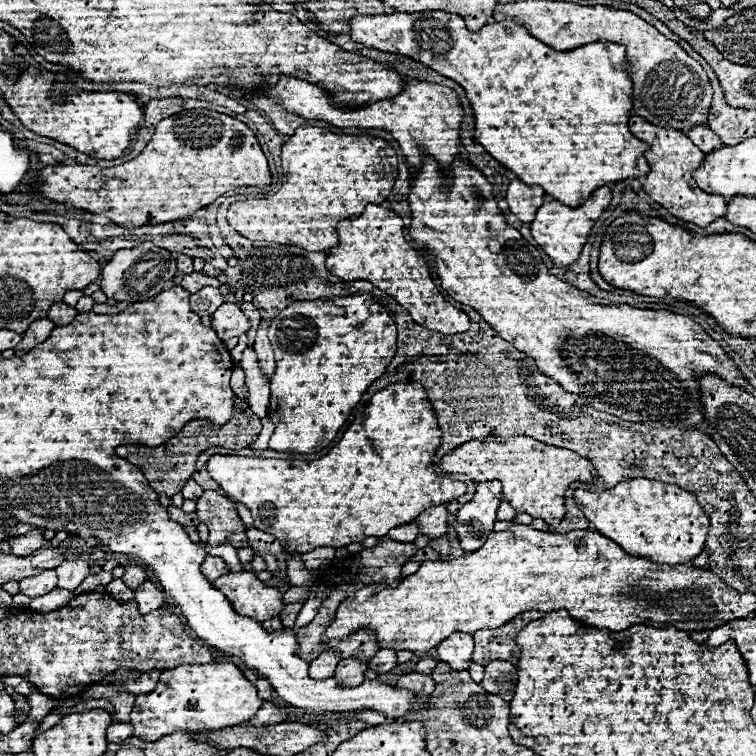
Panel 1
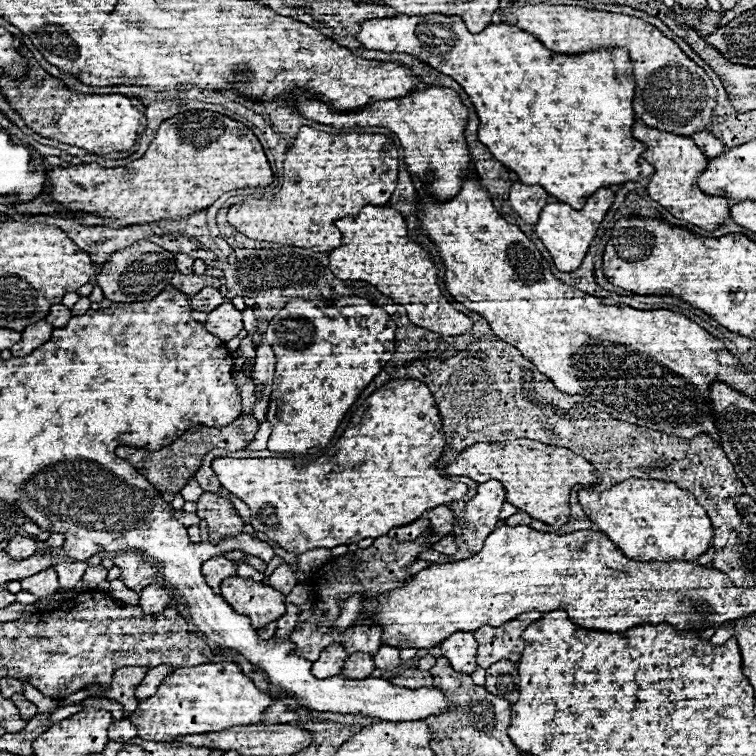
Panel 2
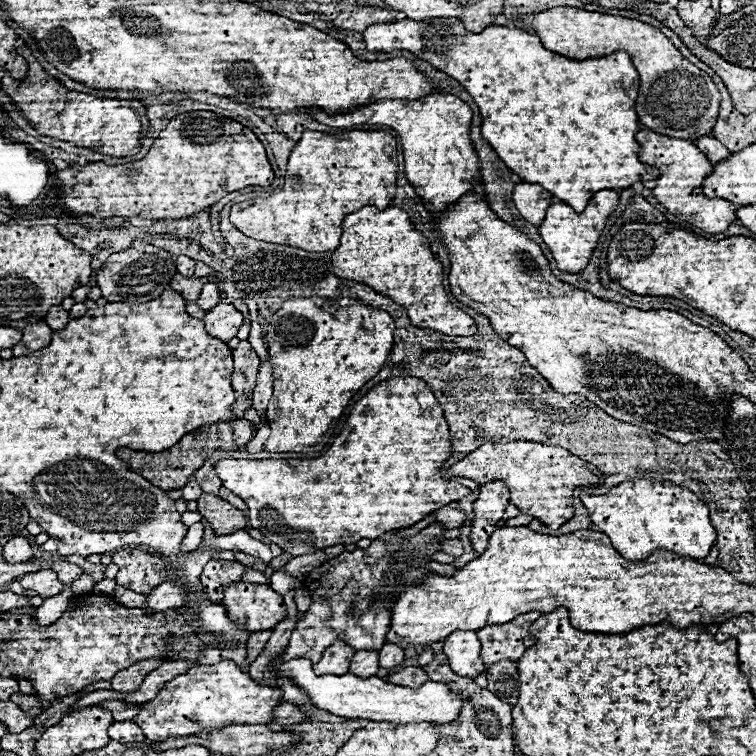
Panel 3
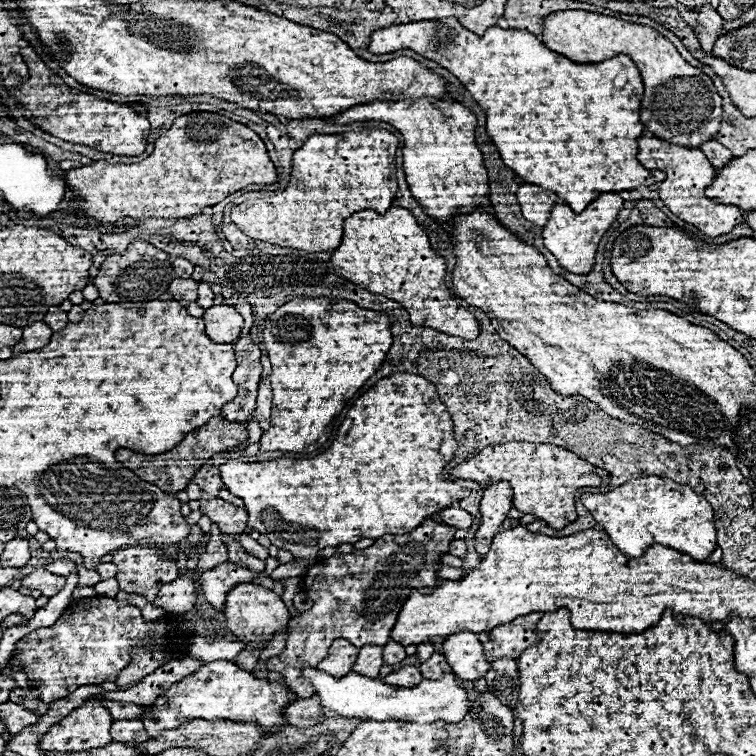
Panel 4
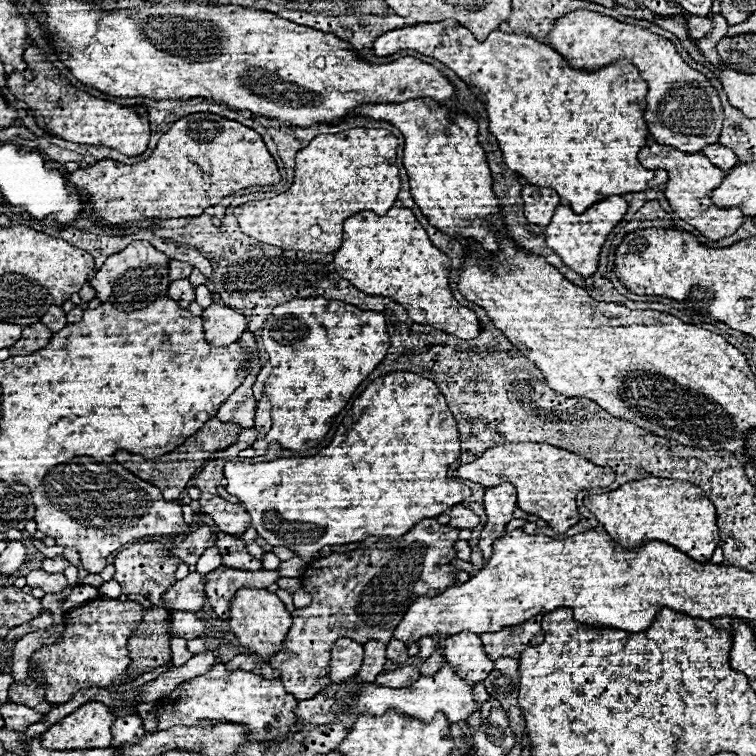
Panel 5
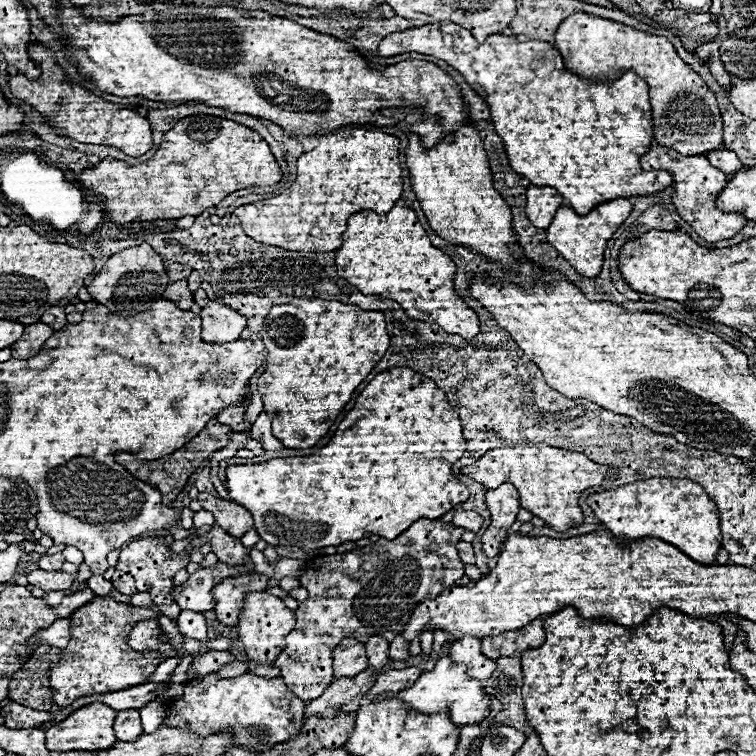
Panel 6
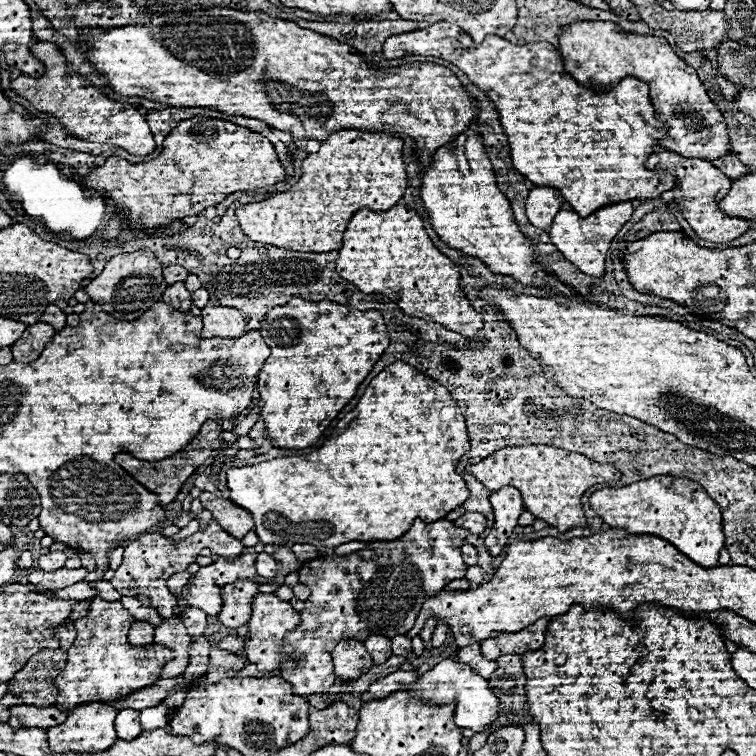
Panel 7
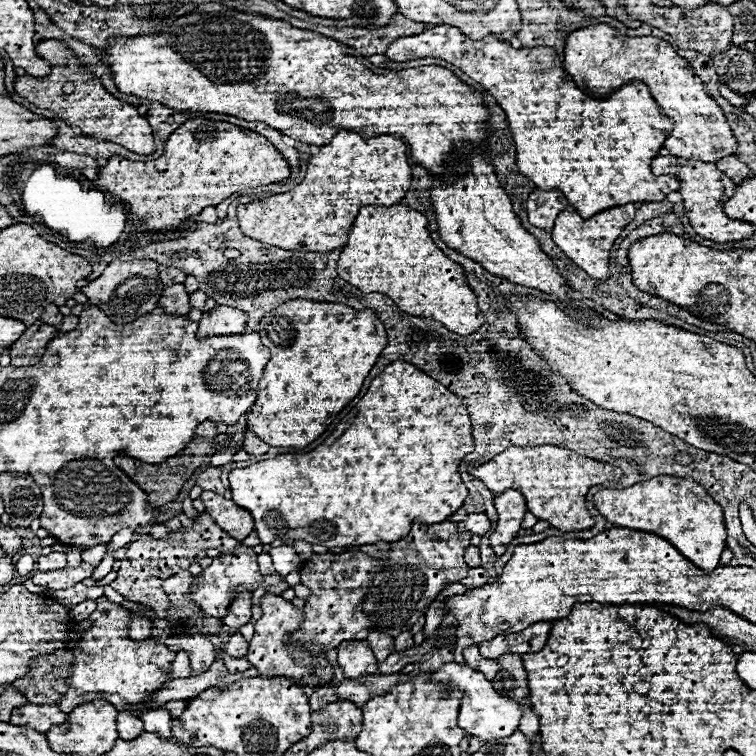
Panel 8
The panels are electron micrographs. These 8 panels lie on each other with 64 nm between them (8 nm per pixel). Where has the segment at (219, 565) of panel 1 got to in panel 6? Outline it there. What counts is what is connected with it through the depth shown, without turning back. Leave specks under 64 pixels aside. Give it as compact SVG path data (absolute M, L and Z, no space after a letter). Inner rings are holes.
M250 574L250 576L236 576L226 578L224 582L216 584L212 588L212 594L216 598L216 616L224 626L238 626L240 612L244 608L244 596L248 592L264 590L268 584L268 576L264 574Z

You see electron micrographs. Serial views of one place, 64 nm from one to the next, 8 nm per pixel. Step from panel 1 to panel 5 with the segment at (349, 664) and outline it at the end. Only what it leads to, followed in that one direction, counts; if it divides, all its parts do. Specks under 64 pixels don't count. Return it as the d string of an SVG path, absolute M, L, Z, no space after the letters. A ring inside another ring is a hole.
M370 640L368 644L364 644L364 662L362 662L358 676L366 682L374 682L386 662L388 662L386 644L378 640Z

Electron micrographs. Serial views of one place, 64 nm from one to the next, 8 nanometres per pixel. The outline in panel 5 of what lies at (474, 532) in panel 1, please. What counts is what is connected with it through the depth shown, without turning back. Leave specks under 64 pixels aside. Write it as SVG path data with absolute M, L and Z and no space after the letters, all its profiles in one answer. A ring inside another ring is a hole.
M510 482L488 488L484 494L484 508L488 514L488 524L480 534L478 546L482 550L482 556L488 558L494 550L494 540L498 540L506 532L506 524L514 518L512 514L516 508L516 488Z

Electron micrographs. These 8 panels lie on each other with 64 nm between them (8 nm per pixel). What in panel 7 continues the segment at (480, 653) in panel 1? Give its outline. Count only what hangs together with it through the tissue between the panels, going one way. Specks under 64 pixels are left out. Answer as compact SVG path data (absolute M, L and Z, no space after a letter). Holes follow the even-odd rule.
M536 620L534 624L530 624L522 632L500 634L496 638L482 640L480 642L482 656L486 656L490 660L496 660L498 656L504 656L504 654L524 654L524 652L534 652L534 650L542 648L548 622L550 620ZM494 650L498 654L494 654Z

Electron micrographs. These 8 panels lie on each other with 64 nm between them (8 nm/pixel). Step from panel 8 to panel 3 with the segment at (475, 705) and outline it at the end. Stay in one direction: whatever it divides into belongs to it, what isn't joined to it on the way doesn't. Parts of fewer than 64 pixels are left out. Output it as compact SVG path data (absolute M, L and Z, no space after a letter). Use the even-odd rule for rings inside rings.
M276 658L274 664L278 666L278 676L292 680L298 688L306 690L316 708L328 710L330 714L336 714L342 718L366 718L374 722L388 720L396 724L412 724L412 722L446 724L446 722L456 720L462 710L462 696L450 690L450 686L444 682L428 680L418 688L406 688L406 686L384 682L378 676L360 678L350 672L344 676L334 676L334 674L316 676L312 670L312 662L306 658L294 658L284 664L280 662L280 658Z

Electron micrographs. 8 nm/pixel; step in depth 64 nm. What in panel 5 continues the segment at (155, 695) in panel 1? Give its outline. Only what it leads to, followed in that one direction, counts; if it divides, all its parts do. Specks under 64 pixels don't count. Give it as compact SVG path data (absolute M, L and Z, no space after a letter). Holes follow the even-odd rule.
M216 664L204 676L182 682L174 692L170 692L158 710L158 728L172 728L174 724L182 726L200 726L200 722L232 722L248 726L248 742L270 742L288 734L298 722L296 716L298 700L284 690L280 678L266 680L254 672L234 672L228 674L224 664Z

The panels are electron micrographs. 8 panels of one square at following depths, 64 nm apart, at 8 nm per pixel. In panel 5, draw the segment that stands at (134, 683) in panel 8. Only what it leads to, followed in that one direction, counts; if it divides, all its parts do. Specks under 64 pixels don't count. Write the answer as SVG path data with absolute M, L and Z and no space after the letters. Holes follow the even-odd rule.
M102 596L102 600L92 600L92 602L86 602L74 610L70 610L64 616L66 630L62 634L62 642L52 644L52 646L42 646L40 650L34 652L34 658L30 660L30 664L36 666L36 668L32 668L32 672L38 672L38 674L42 672L42 676L46 678L46 700L50 700L50 704L66 704L72 700L72 696L78 690L122 686L122 684L134 682L132 678L142 676L142 674L128 676L130 674L128 668L132 664L132 658L126 648L130 634L140 624L140 614L144 614L144 608L138 602L122 602L122 600L112 600L108 596Z

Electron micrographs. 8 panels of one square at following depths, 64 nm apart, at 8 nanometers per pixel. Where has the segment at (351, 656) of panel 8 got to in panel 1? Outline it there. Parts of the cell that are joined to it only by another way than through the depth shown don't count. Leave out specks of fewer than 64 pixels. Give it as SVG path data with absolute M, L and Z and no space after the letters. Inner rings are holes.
M334 648L322 652L316 660L310 662L310 676L314 676L316 680L324 680L324 678L334 676L336 666L338 666L340 660L342 660L342 656Z

